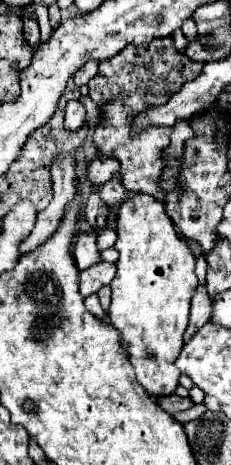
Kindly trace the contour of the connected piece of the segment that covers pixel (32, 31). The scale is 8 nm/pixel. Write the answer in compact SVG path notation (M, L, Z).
M24 17L24 39L26 39L30 45L38 45L40 31L38 31L38 23L36 23L34 19Z

